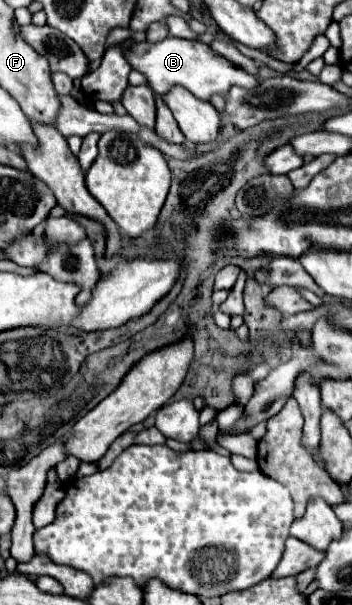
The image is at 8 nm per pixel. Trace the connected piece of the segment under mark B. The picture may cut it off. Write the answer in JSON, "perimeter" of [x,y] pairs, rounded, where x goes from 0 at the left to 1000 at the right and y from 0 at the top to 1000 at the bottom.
{"perimeter":[[[486,58],[452,71],[395,68],[395,71],[366,74],[355,81],[355,98],[366,101],[366,107],[384,117],[412,124],[418,140],[429,144],[429,150],[440,157],[469,154],[469,147],[480,147],[480,140],[514,140],[514,144],[537,147],[554,160],[594,167],[599,157],[611,157],[611,154],[639,157],[645,147],[656,147],[662,140],[690,144],[690,147],[724,147],[736,140],[736,131],[702,124],[690,114],[651,104],[639,94],[611,88],[594,74],[565,71],[565,68],[497,64]]]}

